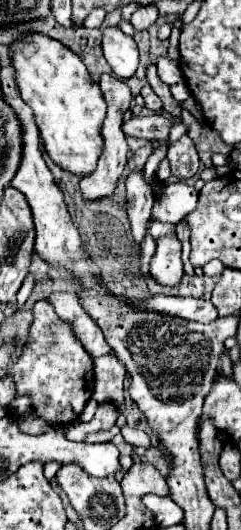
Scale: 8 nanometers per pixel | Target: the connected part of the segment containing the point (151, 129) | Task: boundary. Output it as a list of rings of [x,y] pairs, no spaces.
[[[150,114],[150,116],[134,116],[126,122],[126,136],[136,136],[136,138],[158,138],[166,140],[172,124],[160,114]]]

